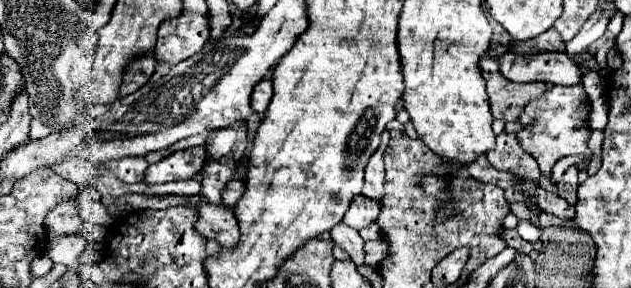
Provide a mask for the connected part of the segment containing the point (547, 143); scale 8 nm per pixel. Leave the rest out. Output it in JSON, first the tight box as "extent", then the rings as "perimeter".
{"extent":[516,84,592,178],"perimeter":[[[582,84],[576,86],[552,86],[546,90],[542,98],[530,100],[518,122],[522,124],[522,130],[516,134],[520,146],[524,152],[528,152],[536,162],[542,174],[550,178],[552,166],[566,156],[584,156],[578,166],[578,170],[588,170],[588,164],[592,160],[592,150],[588,148],[590,138],[590,126],[588,126],[588,112],[590,112],[590,100]]]}

